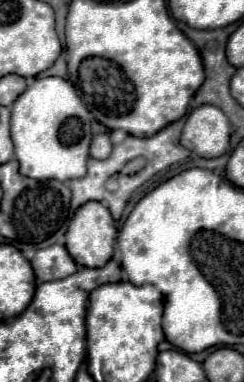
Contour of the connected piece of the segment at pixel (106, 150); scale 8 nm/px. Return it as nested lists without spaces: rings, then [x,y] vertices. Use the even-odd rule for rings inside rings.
[[[97,134],[93,138],[93,144],[91,144],[91,158],[97,158],[97,160],[103,160],[103,158],[109,158],[113,150],[113,144],[109,140],[109,134]]]

